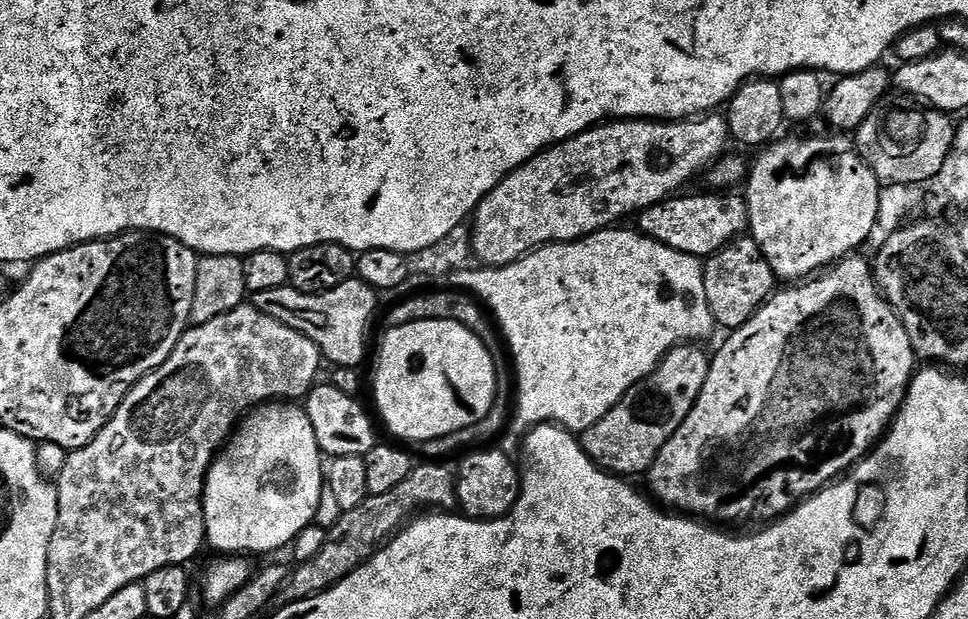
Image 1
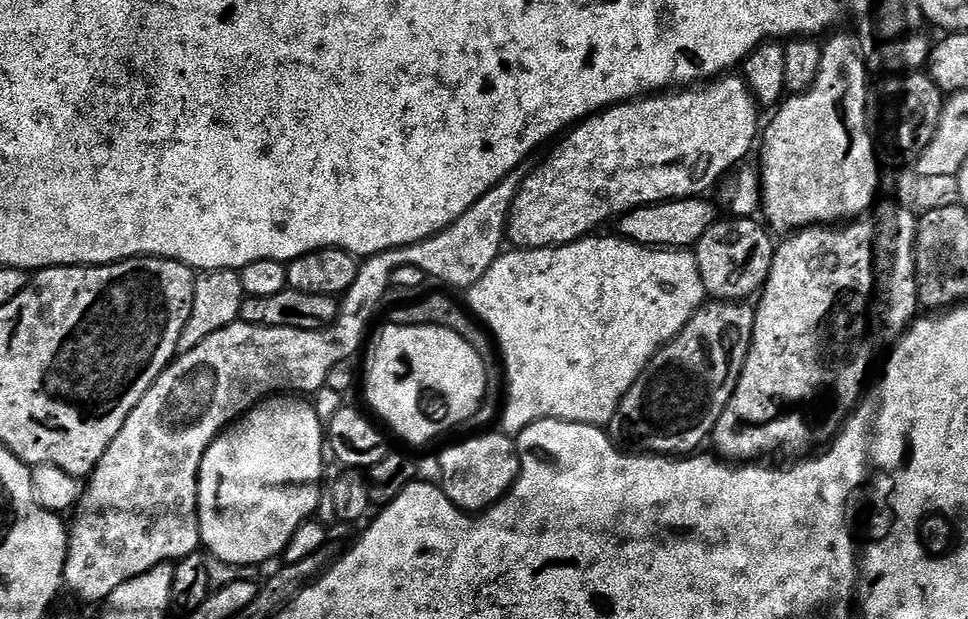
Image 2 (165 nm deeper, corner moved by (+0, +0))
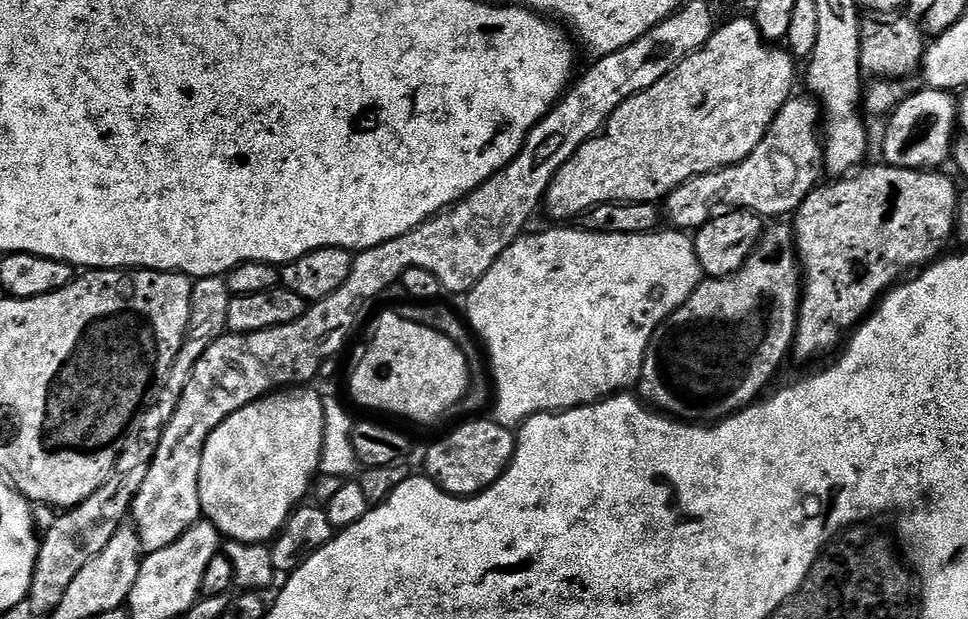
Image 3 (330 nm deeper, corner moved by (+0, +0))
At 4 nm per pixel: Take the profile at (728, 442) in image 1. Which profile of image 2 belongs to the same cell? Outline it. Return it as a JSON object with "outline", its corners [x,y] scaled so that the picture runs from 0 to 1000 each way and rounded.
{"outline":[[[929,326],[920,328],[913,331],[910,328],[908,333],[902,334],[896,346],[873,360],[871,365],[827,368],[824,375],[811,380],[807,386],[810,389],[805,389],[802,394],[802,409],[800,410],[800,423],[795,430],[793,454],[789,457],[789,464],[784,473],[783,486],[785,485],[785,491],[780,493],[779,533],[771,572],[771,585],[764,599],[758,637],[754,643],[750,662],[746,662],[746,675],[742,675],[740,693],[733,706],[735,716],[740,716],[741,727],[739,725],[739,729],[747,742],[753,746],[777,746],[782,740],[789,740],[785,737],[800,729],[801,724],[808,722],[809,717],[826,717],[831,733],[850,725],[858,717],[864,709],[865,698],[872,690],[872,680],[880,670],[880,664],[884,661],[898,625],[897,606],[900,604],[905,580],[907,580],[907,588],[914,564],[929,549],[942,528],[948,511],[946,502],[951,502],[952,498],[948,475],[948,456],[946,454],[946,363],[948,349],[942,338],[934,334]]]}

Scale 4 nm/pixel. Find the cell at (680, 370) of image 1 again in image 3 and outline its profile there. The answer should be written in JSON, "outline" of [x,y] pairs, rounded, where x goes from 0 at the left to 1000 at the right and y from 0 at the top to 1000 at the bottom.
{"outline":[[[814,359],[794,360],[788,378],[786,378],[785,388],[781,393],[781,404],[775,410],[775,417],[771,417],[771,423],[763,436],[750,449],[742,449],[741,452],[735,449],[724,451],[723,460],[713,475],[713,481],[709,481],[709,488],[705,494],[700,494],[700,501],[696,501],[696,507],[692,507],[678,528],[663,585],[663,604],[659,622],[660,645],[666,654],[673,656],[677,664],[687,672],[728,688],[735,688],[749,679],[752,672],[757,672],[759,666],[765,666],[790,632],[788,627],[796,617],[798,606],[806,595],[806,586],[812,578],[815,580],[818,553],[822,548],[822,522],[826,506],[827,470],[829,435],[822,410],[822,376],[819,363]]]}

